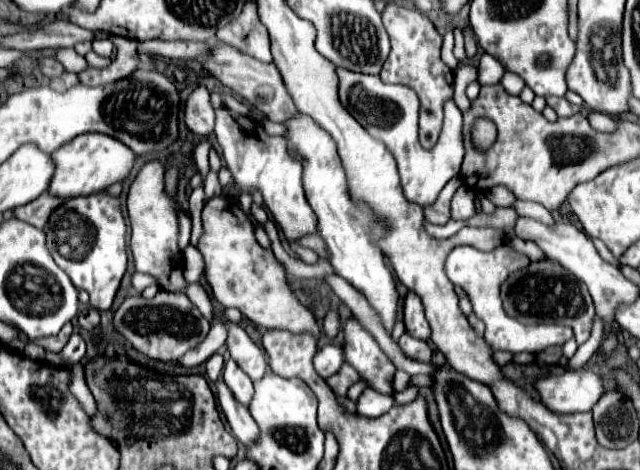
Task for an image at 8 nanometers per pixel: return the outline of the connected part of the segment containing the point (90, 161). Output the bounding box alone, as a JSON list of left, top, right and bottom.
[49,133,135,199]

